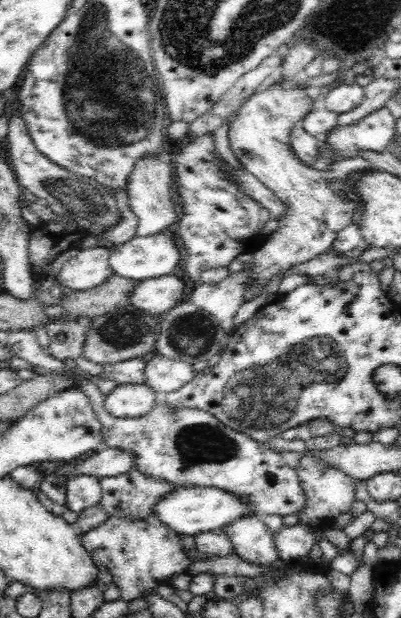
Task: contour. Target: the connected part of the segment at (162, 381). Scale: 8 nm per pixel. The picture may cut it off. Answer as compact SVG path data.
M157 355L147 361L143 383L158 397L180 390L194 376L191 364Z

